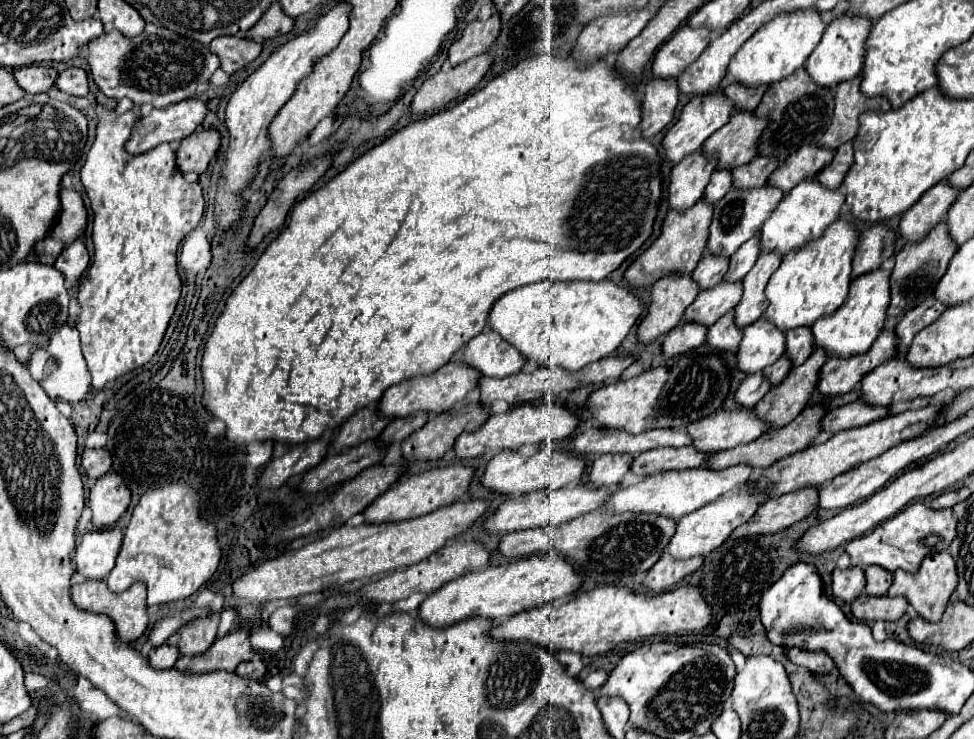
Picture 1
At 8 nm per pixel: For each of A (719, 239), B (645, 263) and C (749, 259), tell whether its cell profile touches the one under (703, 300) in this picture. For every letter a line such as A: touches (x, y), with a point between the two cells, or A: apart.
A: apart
B: apart
C: touches (731, 283)

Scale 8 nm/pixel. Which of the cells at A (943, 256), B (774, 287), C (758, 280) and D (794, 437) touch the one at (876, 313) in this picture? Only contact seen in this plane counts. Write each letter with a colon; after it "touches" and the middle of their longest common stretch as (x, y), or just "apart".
A: touches (889, 295)
B: touches (836, 309)
C: apart
D: apart

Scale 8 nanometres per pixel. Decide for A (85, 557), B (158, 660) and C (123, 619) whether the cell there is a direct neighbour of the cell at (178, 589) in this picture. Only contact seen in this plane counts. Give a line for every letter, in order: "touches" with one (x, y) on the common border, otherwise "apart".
A: touches (117, 555)
B: apart
C: touches (128, 589)

